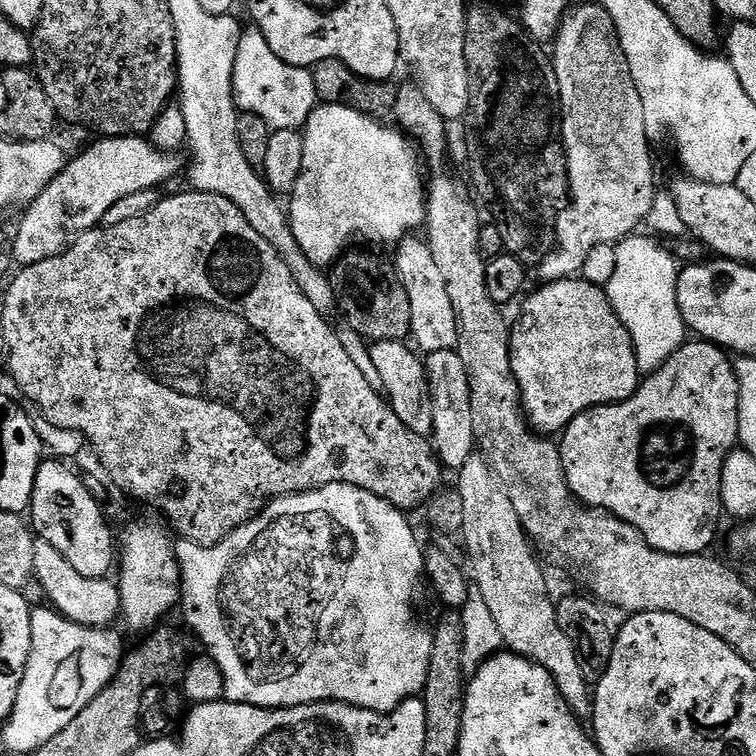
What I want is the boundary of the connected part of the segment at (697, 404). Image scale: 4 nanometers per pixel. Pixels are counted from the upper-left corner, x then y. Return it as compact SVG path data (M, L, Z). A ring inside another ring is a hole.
M696 338L693 341L693 344L681 343L679 350L659 370L651 373L629 400L620 404L603 404L578 414L578 418L568 424L558 440L566 482L581 504L609 512L622 522L634 526L634 530L638 530L654 550L679 556L707 553L711 549L708 547L715 542L716 531L720 528L720 516L722 517L722 466L740 439L740 387L733 357L725 349L709 344L707 340Z

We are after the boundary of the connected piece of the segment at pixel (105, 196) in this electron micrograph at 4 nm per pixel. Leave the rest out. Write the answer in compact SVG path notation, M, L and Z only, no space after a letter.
M109 136L97 141L81 156L72 156L36 200L23 209L24 217L14 228L14 258L20 268L29 268L62 254L77 236L101 225L106 210L118 198L138 194L138 190L159 189L171 176L179 172L181 175L180 156L160 152L144 136Z

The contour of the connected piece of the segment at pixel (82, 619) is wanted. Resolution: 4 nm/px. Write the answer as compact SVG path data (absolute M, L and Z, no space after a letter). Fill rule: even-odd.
M39 538L34 539L34 576L37 581L40 579L45 594L52 599L51 607L75 624L107 629L115 625L112 623L121 615L120 590L113 581L111 584L111 579L91 580L78 574L78 570L74 570L74 566L70 566L70 562L50 546L50 542Z

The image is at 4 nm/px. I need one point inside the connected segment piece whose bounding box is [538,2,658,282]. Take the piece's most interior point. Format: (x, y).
(612, 186)

